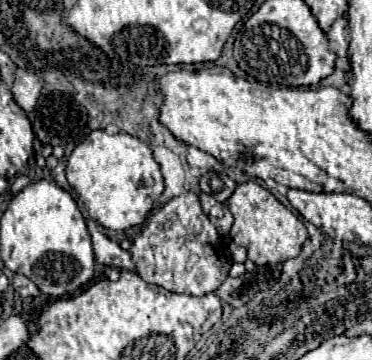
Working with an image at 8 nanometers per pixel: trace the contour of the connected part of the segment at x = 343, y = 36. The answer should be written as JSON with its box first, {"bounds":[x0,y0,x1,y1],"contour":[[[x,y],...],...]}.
{"bounds":[326,17,350,57],"contour":[[[346,17],[336,19],[334,25],[330,27],[330,31],[326,33],[326,37],[330,43],[330,51],[334,51],[338,57],[346,57],[348,45],[350,45],[350,29],[348,29]]]}

